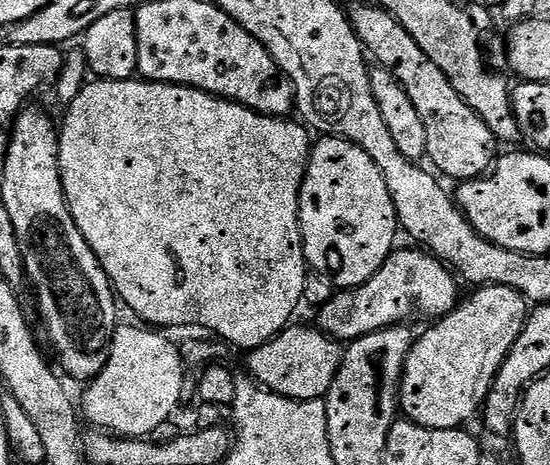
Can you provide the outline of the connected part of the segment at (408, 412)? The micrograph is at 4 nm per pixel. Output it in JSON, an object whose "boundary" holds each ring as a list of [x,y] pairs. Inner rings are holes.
{"boundary":[[[487,284],[474,292],[477,293],[470,300],[462,299],[453,311],[434,323],[437,324],[434,328],[427,329],[422,336],[420,333],[414,339],[401,375],[399,408],[404,419],[428,428],[460,428],[468,425],[468,420],[484,409],[493,379],[503,366],[511,346],[515,346],[515,338],[519,338],[529,316],[530,305],[520,292],[507,286]]]}

